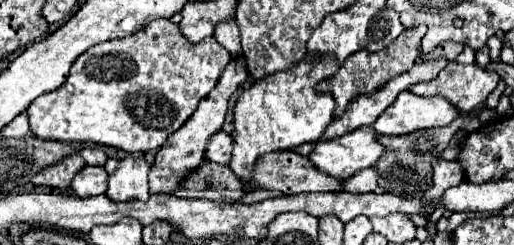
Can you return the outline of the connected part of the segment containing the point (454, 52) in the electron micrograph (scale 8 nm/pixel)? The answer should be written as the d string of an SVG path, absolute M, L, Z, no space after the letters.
M444 42L444 44L440 44L436 50L432 50L430 54L420 52L420 58L422 58L422 60L438 60L438 58L454 60L454 58L462 52L462 48L464 48L464 44L458 44L458 42Z

